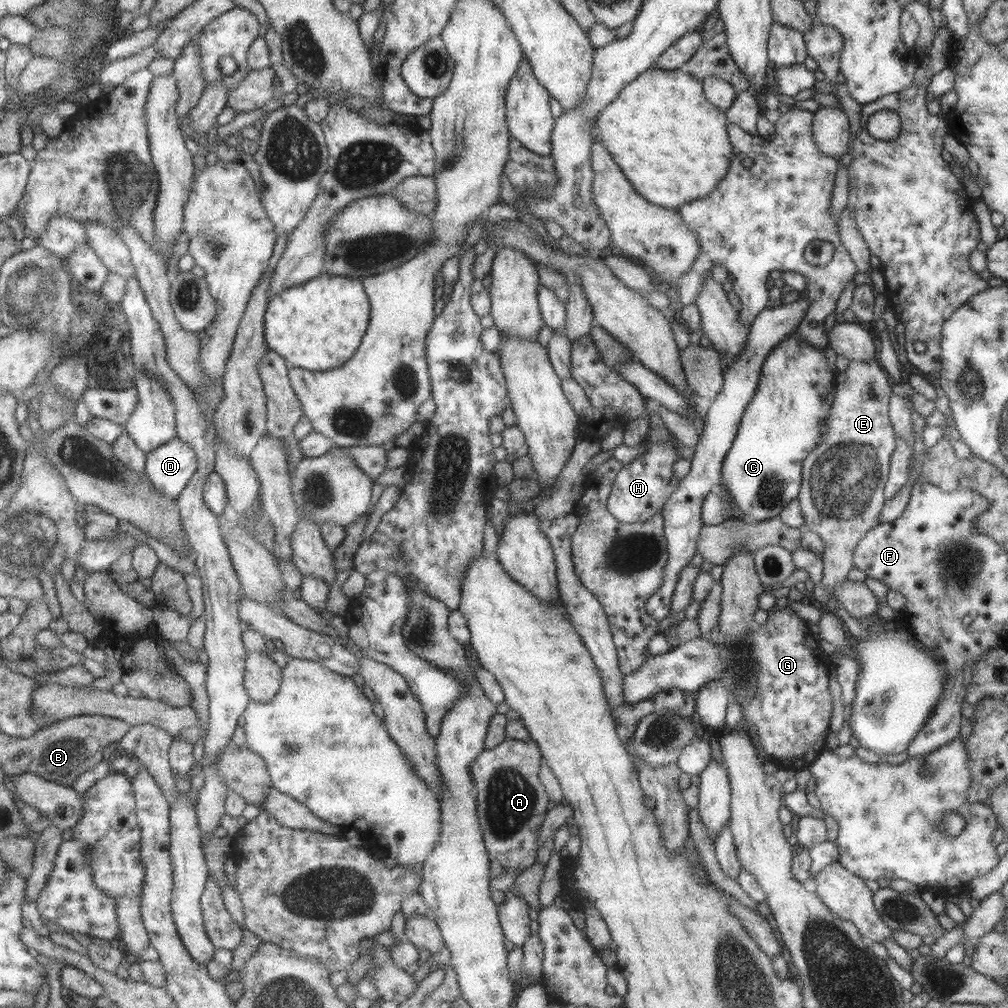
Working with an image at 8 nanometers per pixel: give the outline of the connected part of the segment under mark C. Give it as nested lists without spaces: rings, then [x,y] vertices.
[[[795,330],[791,335],[784,336],[783,340],[770,350],[761,366],[757,390],[743,412],[720,471],[722,483],[729,489],[737,508],[749,521],[763,522],[778,516],[788,502],[797,498],[802,460],[817,446],[821,422],[829,415],[834,398],[835,374],[831,373],[823,356],[823,352],[801,340]]]

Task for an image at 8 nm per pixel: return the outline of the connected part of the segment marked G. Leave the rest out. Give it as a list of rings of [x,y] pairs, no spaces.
[[[773,605],[767,611],[767,619],[763,625],[754,625],[747,633],[745,645],[729,645],[729,642],[718,640],[709,641],[709,637],[697,637],[690,641],[679,643],[674,649],[669,649],[664,654],[653,655],[645,659],[645,664],[631,674],[625,675],[623,698],[628,704],[633,704],[653,695],[675,687],[679,690],[695,694],[703,684],[711,680],[721,680],[733,694],[735,686],[753,686],[755,695],[749,699],[732,700],[737,702],[743,714],[742,723],[753,736],[761,757],[769,760],[778,769],[807,769],[808,766],[824,750],[825,738],[829,730],[829,716],[831,716],[831,694],[827,687],[828,668],[831,662],[828,655],[819,647],[819,642],[809,630],[808,624],[803,622],[797,614],[794,614],[787,606],[777,608]]]

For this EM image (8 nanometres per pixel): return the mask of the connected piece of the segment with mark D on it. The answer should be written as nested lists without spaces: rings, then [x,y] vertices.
[[[178,436],[151,451],[147,458],[147,477],[158,492],[176,501],[198,470],[195,449]]]

